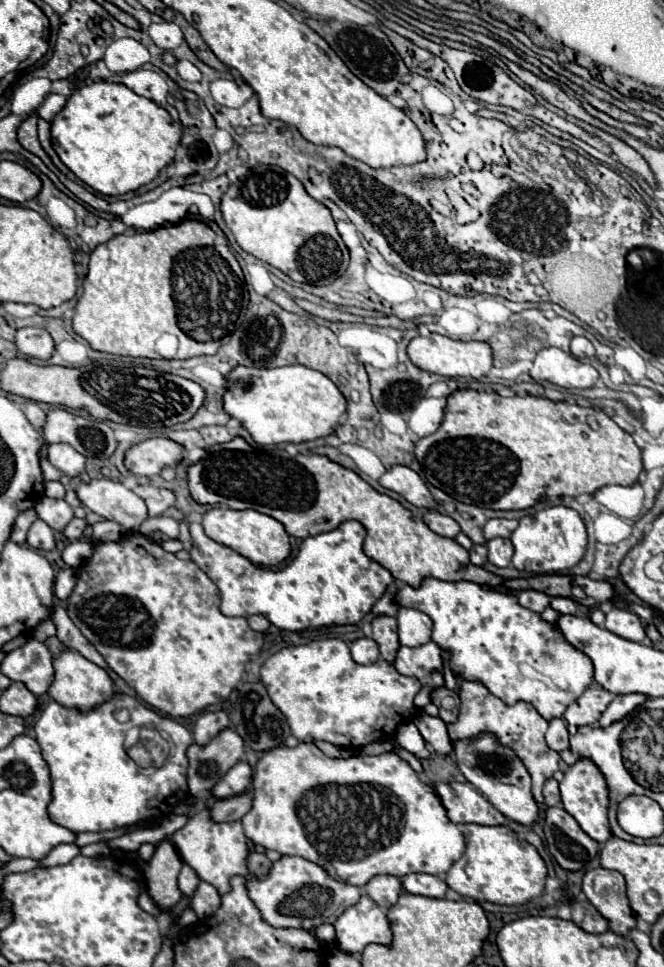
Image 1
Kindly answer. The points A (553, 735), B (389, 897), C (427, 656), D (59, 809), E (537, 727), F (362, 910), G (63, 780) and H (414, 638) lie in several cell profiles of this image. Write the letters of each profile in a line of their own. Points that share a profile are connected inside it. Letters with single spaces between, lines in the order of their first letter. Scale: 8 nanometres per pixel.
A
B
C
D G
E
F
H

